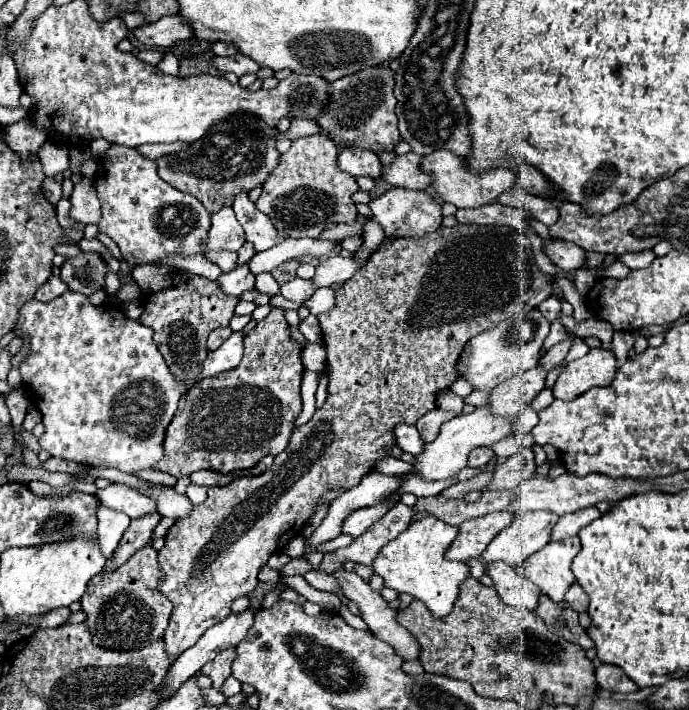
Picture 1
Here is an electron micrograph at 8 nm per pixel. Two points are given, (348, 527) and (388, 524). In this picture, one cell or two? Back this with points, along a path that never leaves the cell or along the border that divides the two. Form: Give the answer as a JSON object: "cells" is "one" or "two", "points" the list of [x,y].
{"cells":"two","points":[[355,539],[364,534],[384,514],[387,514],[395,504]]}

